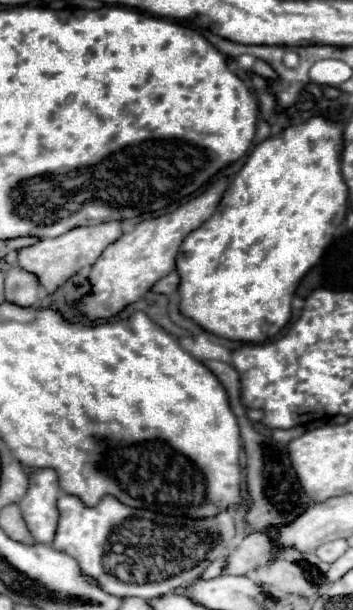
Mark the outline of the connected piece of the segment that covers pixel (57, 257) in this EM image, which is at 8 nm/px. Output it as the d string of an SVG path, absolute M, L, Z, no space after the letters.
M118 220L96 224L96 226L80 226L56 238L40 238L40 242L36 242L34 246L22 248L18 252L18 264L24 270L36 274L40 278L40 284L46 286L46 290L52 294L70 276L74 276L86 266L92 266L98 260L98 256L104 252L104 248L116 242L120 236L122 236L122 226Z

